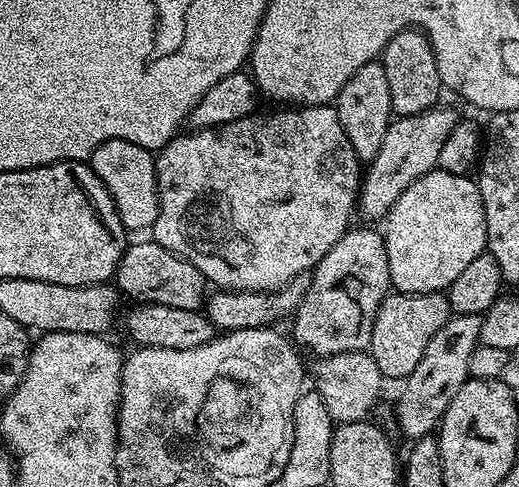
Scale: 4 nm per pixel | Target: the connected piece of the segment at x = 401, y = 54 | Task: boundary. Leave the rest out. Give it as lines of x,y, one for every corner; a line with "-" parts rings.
410,27
399,31
387,43
379,60
385,66
387,87
391,87
391,107
397,117
414,117
438,104
443,93
441,76
433,45
422,30

